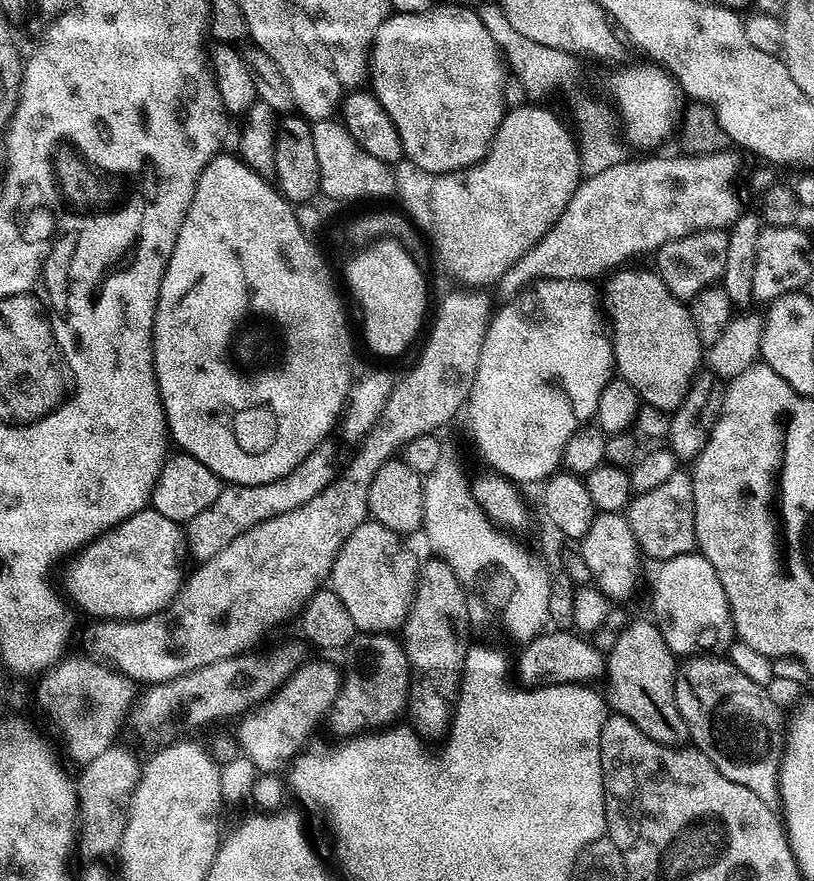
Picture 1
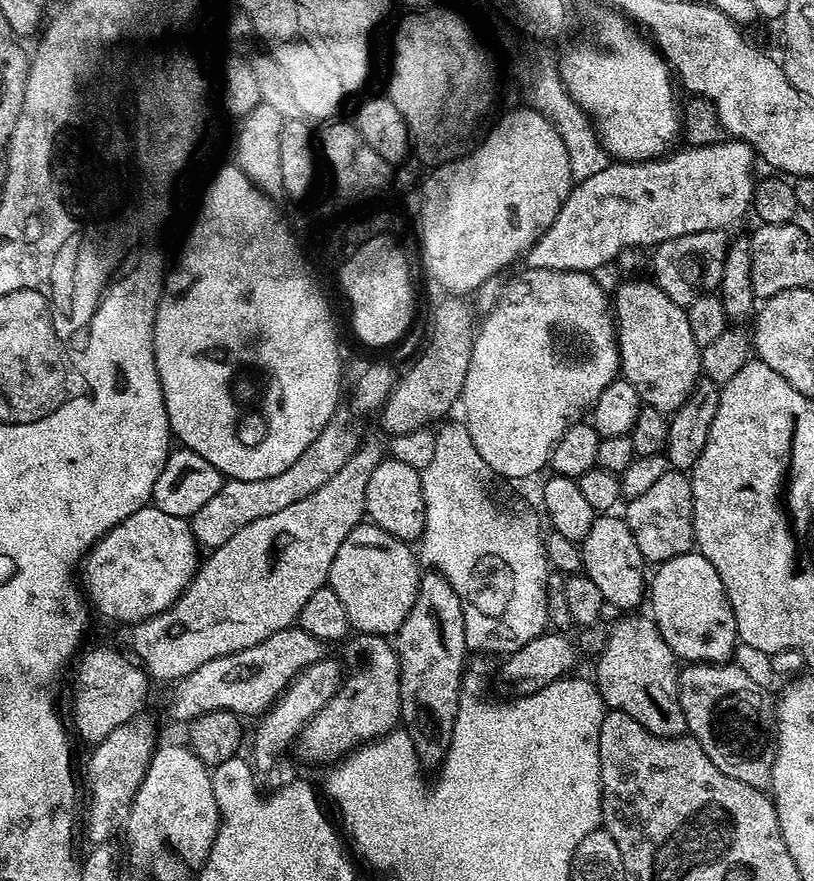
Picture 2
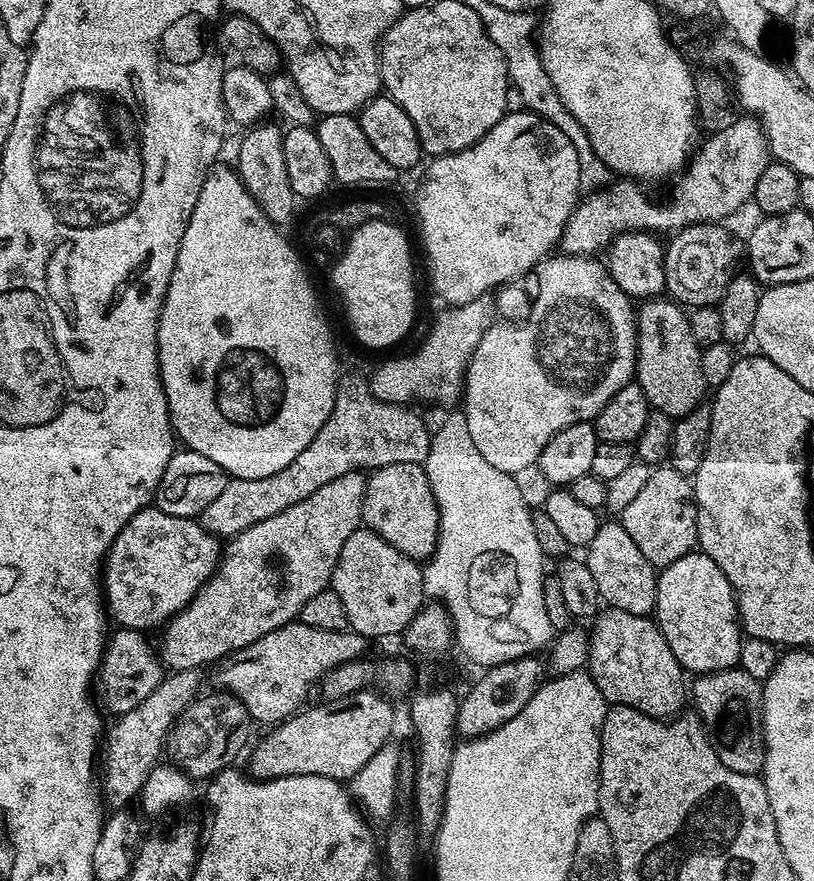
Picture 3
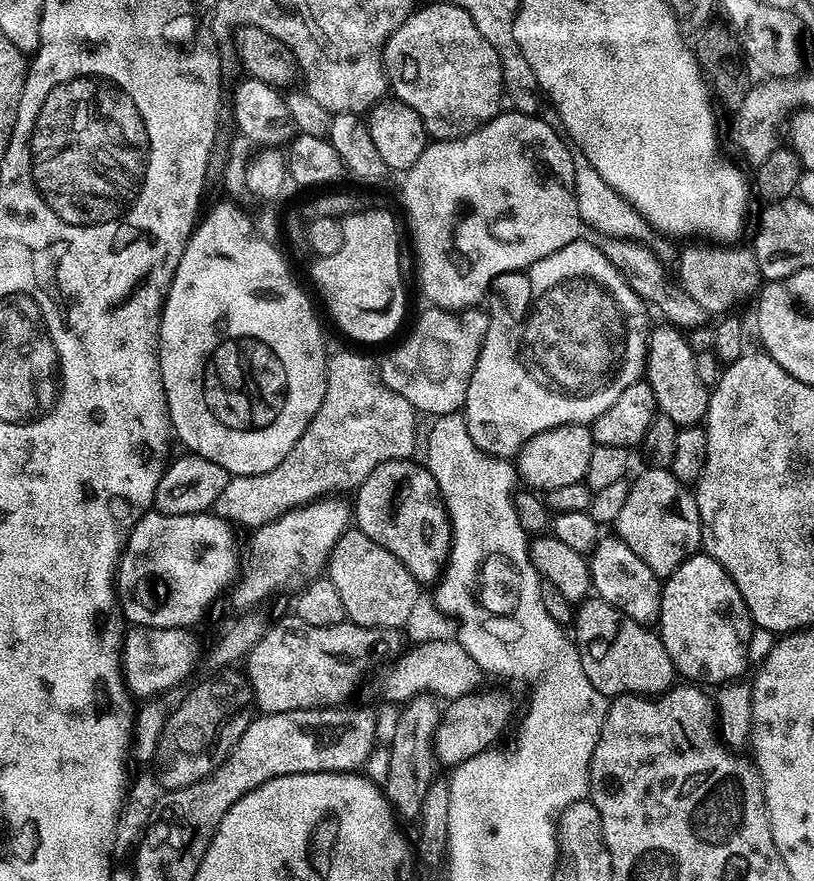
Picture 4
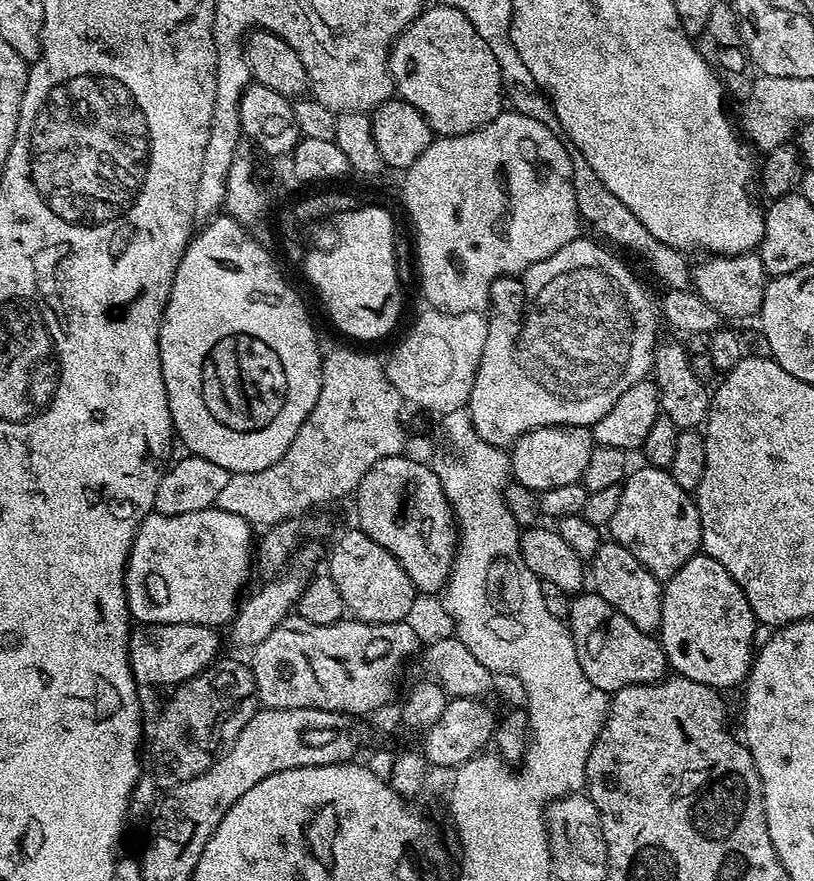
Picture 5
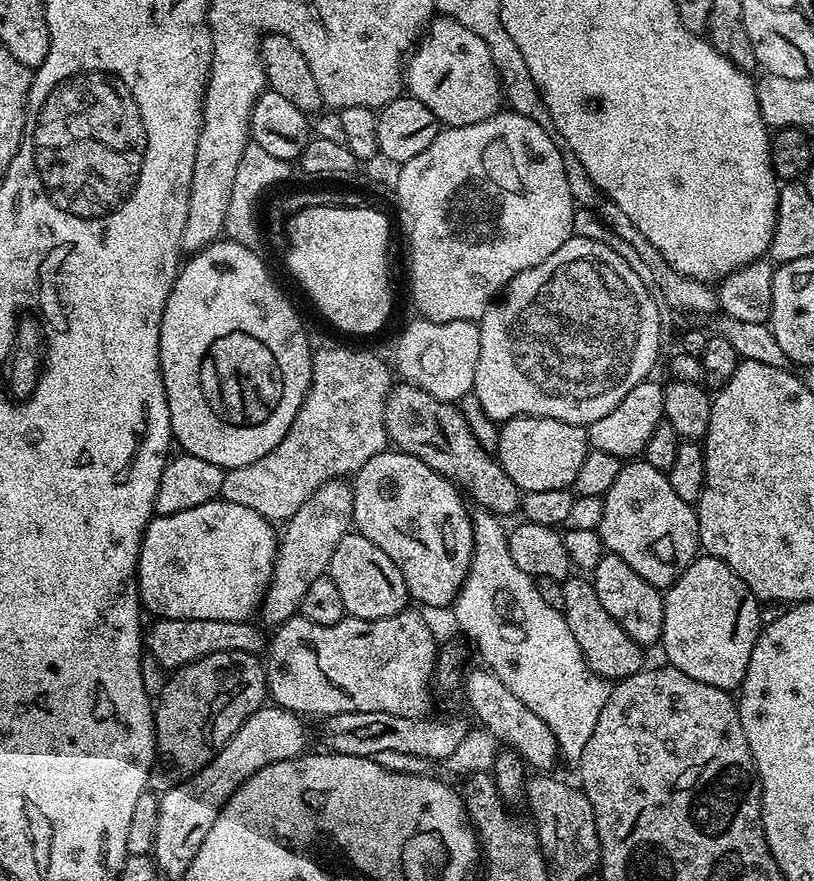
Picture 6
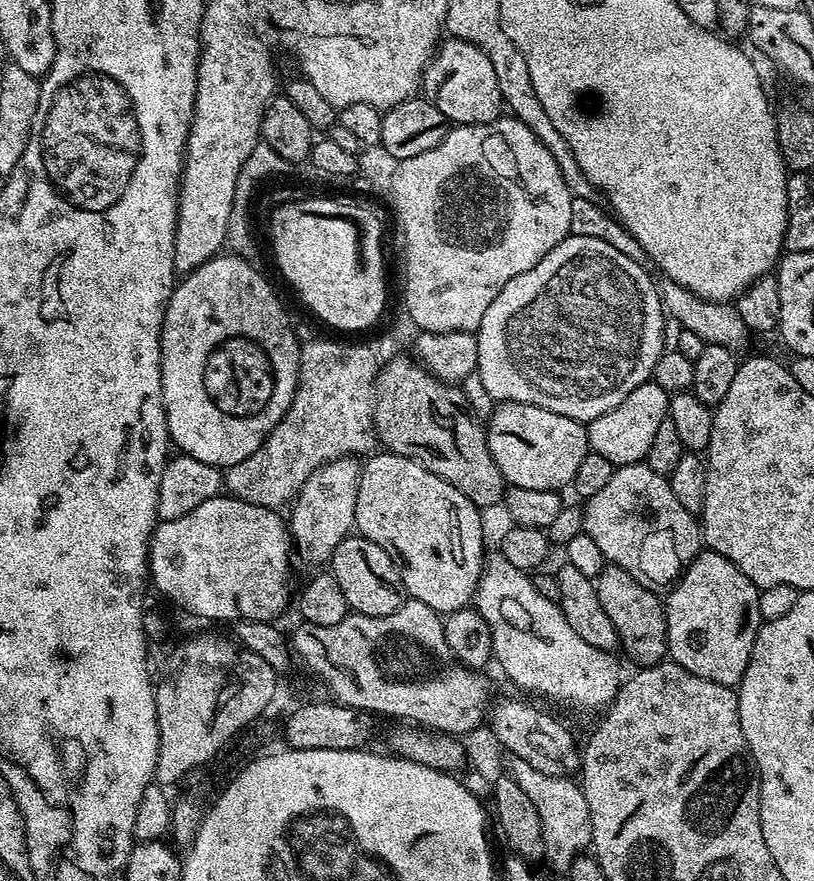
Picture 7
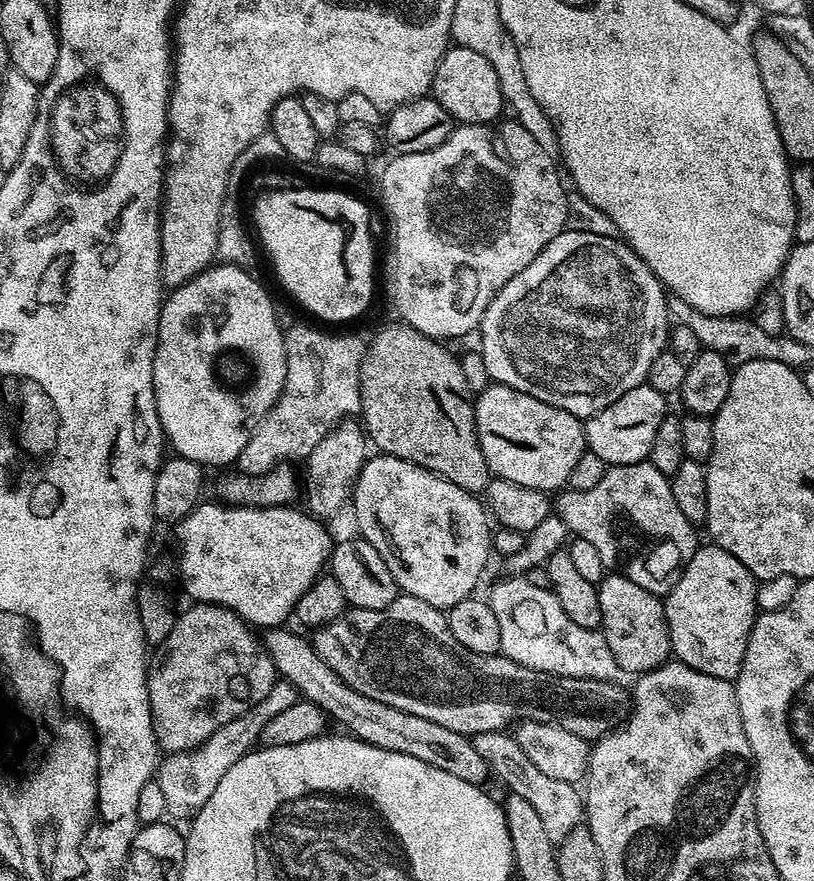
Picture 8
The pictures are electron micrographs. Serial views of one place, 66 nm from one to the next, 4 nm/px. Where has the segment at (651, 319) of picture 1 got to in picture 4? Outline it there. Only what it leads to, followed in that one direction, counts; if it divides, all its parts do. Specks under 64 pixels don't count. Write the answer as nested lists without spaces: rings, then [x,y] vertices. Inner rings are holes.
[[[660,322],[648,333],[648,359],[646,379],[654,398],[659,415],[670,418],[681,426],[696,426],[708,414],[708,393],[710,388],[698,376],[697,353],[692,351],[687,335],[675,325]]]

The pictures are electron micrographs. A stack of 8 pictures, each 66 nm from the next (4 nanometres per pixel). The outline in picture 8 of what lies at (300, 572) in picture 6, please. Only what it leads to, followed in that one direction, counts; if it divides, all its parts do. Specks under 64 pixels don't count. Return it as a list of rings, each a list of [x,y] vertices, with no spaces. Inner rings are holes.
[[[344,422],[335,430],[326,434],[322,442],[306,457],[308,464],[308,505],[307,511],[317,518],[332,516],[340,512],[351,501],[352,489],[356,487],[356,479],[365,460],[369,459],[369,441],[359,423]]]

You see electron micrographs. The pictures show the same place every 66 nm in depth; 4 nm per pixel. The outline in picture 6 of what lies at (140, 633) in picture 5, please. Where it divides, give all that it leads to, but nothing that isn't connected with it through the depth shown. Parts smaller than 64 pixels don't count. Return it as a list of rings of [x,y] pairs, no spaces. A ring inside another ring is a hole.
[[[161,617],[153,621],[153,626],[146,634],[146,648],[148,648],[155,660],[167,670],[175,670],[182,665],[192,664],[206,654],[220,652],[244,652],[252,655],[263,653],[266,648],[266,636],[260,632],[259,628],[252,625],[251,621],[236,621],[222,619],[166,619]]]

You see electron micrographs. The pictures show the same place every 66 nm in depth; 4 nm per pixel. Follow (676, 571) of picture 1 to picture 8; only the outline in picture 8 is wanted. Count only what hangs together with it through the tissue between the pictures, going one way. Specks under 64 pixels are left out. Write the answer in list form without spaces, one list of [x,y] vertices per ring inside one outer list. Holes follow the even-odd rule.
[[[711,542],[701,543],[680,573],[676,585],[663,597],[672,656],[681,664],[702,670],[702,674],[714,674],[714,678],[735,681],[736,675],[742,670],[748,639],[758,615],[756,587],[757,581],[746,570],[746,566],[734,558],[734,554]]]

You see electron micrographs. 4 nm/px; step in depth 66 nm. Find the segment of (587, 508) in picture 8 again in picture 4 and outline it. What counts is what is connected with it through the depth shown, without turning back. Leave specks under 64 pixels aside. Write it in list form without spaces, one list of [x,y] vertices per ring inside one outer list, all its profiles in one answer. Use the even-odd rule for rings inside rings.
[[[645,467],[645,472],[631,481],[626,502],[619,512],[614,525],[615,535],[619,536],[654,574],[661,578],[672,575],[682,562],[701,551],[700,515],[693,489],[678,482],[667,468]]]

